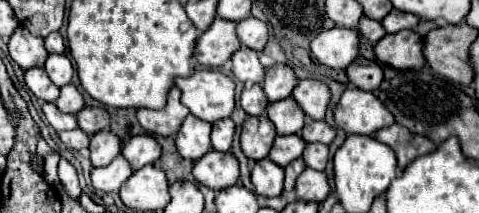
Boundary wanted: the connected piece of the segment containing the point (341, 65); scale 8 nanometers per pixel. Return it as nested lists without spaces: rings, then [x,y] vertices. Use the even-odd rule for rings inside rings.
[[[347,27],[327,29],[311,41],[311,53],[331,69],[345,69],[359,55],[359,33]]]

